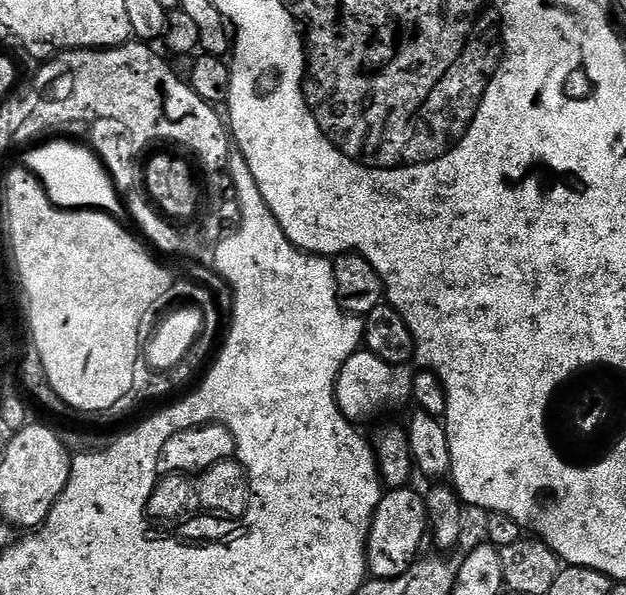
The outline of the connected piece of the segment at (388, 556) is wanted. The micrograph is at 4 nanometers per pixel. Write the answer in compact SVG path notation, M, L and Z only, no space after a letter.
M388 489L377 504L367 541L367 572L372 579L401 576L420 557L423 537L429 534L426 504L424 495L411 489Z

